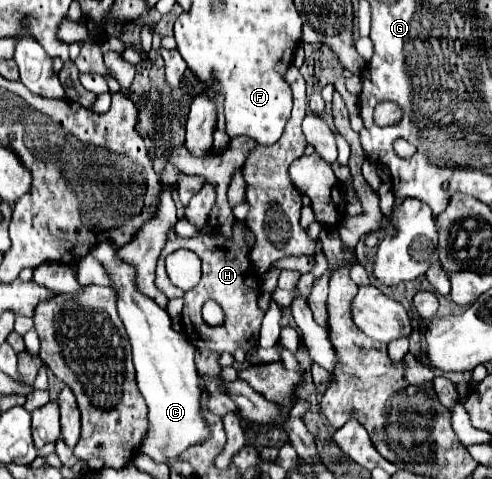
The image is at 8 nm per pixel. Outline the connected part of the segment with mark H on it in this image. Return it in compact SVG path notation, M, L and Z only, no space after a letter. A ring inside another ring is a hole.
M236 221L234 225L234 239L232 241L224 241L218 239L218 233L198 233L198 237L194 239L182 239L176 233L168 235L168 241L158 257L158 267L156 267L156 287L160 291L164 291L168 295L168 299L176 299L176 297L186 297L184 303L184 333L186 337L192 341L194 347L198 349L212 349L218 353L234 353L236 349L242 351L250 351L256 345L256 337L260 333L260 323L264 313L258 309L258 291L252 289L250 285L250 277L252 277L252 267L250 267L250 259L248 259L248 243L242 239L242 223ZM182 243L198 243L198 257L202 261L202 279L198 283L198 289L190 291L190 293L182 293L178 287L174 287L166 275L164 269L164 259L168 253L172 253L174 249L178 249ZM214 299L226 313L226 323L222 327L206 327L202 323L202 305L204 301Z

